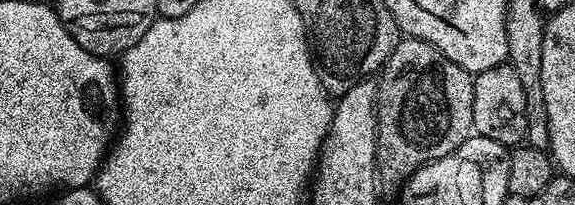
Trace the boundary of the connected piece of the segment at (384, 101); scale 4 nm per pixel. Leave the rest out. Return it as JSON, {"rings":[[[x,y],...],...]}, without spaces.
{"rings":[[[404,36],[388,55],[377,84],[377,167],[384,186],[402,186],[423,165],[441,160],[472,136],[475,90],[472,74],[445,59],[437,47]]]}

